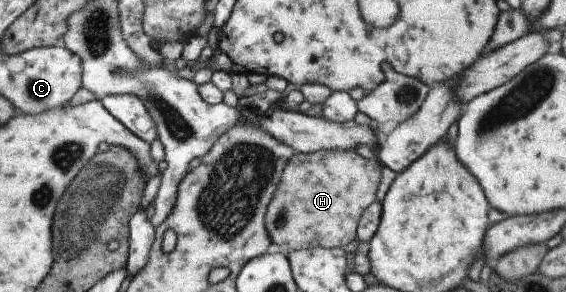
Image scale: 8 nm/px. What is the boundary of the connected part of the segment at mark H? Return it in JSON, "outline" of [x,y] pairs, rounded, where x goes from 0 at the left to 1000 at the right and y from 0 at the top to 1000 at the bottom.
{"outline":[[[564,514],[542,531],[518,524],[500,575],[493,627],[468,726],[468,784],[482,839],[504,873],[514,856],[555,846],[620,849],[629,818],[629,777],[641,729],[663,685],[663,647],[673,606],[675,565],[661,545],[641,545],[624,517]]]}

